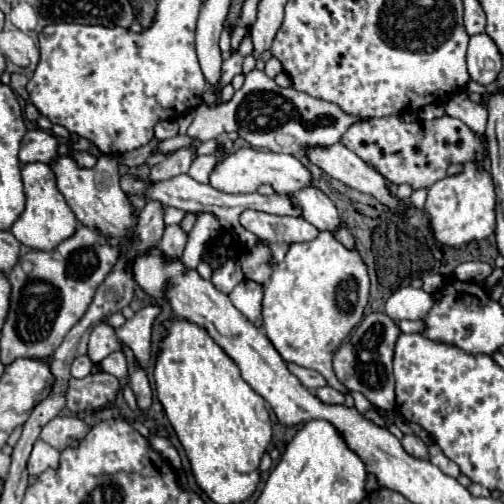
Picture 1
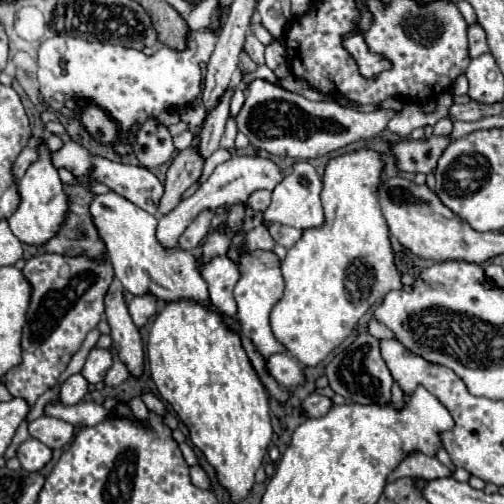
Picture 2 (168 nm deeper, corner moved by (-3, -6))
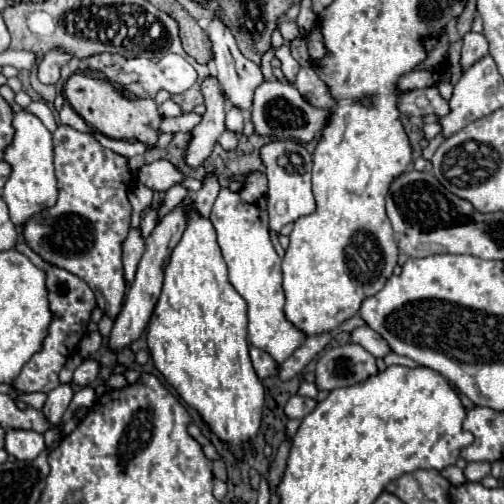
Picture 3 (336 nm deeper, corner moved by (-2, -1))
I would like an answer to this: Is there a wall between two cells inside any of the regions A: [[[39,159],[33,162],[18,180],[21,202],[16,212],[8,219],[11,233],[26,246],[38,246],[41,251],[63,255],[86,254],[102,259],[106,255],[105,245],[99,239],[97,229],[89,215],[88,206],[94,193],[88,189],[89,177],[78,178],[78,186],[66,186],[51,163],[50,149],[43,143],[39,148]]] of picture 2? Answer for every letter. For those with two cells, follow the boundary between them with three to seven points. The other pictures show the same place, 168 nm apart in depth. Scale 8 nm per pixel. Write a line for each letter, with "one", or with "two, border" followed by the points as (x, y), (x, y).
A: two, border (64, 185), (63, 188), (68, 201), (68, 210), (64, 221), (60, 230), (41, 248)

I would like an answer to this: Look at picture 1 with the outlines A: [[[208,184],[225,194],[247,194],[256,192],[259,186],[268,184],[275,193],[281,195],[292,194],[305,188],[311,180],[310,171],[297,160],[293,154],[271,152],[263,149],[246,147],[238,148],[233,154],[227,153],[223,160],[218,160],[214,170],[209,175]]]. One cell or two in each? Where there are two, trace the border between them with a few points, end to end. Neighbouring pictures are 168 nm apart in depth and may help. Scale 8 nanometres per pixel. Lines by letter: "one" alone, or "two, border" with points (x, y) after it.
A: one

